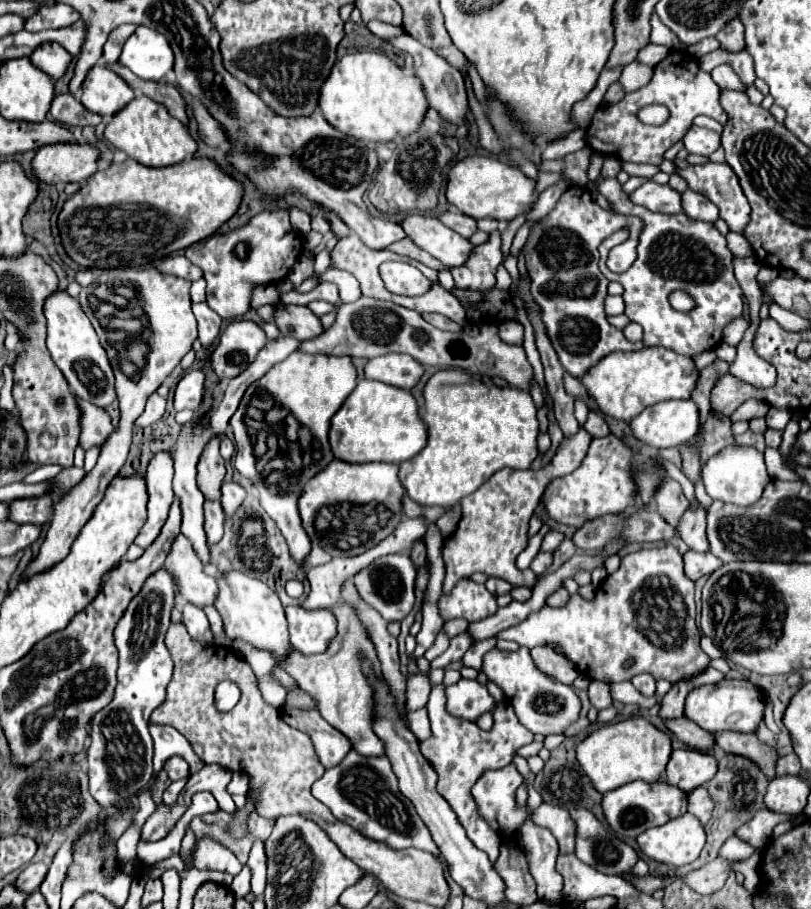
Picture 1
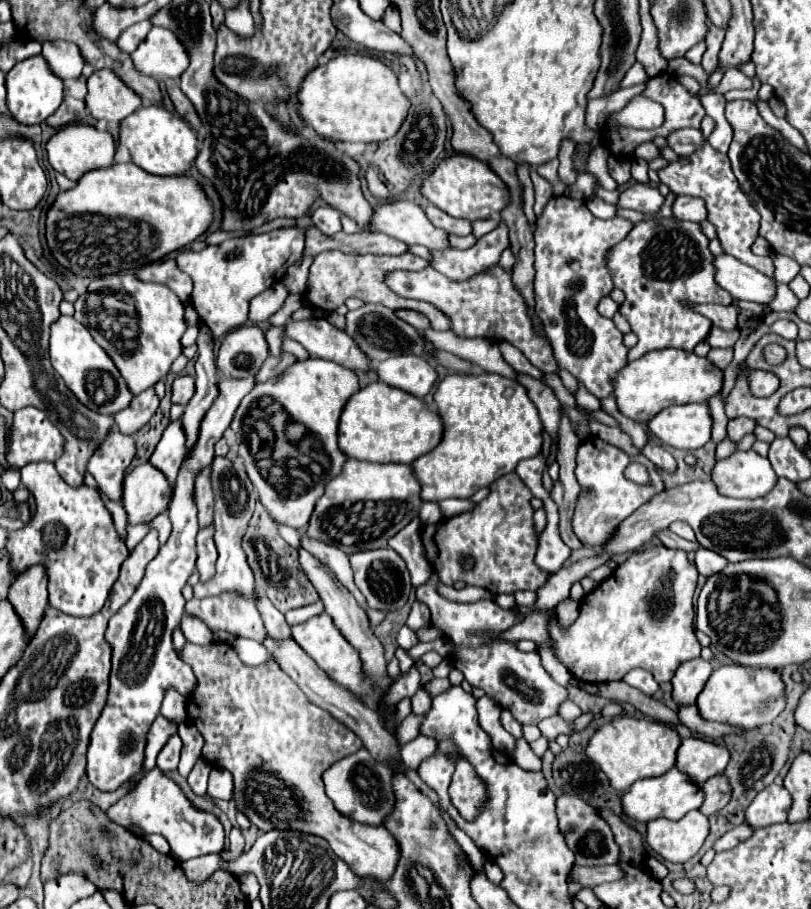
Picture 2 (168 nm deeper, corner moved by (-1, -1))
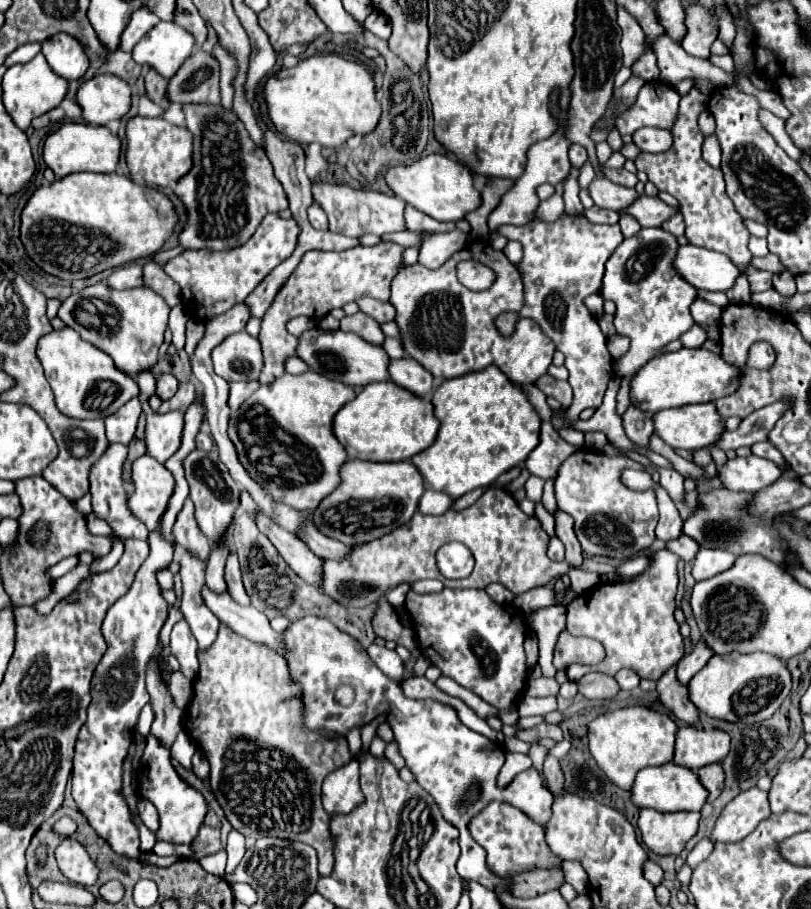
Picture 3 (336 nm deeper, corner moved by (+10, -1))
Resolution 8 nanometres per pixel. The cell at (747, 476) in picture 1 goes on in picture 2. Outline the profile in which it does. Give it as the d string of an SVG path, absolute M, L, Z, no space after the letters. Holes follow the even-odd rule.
M735 450L729 458L717 460L711 478L723 496L759 498L777 482L771 462L755 450Z

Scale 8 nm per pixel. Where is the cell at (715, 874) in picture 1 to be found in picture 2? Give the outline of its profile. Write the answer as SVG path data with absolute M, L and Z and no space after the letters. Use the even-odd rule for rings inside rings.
M613 864L613 866L593 866L593 868L583 868L583 866L573 866L573 882L581 884L581 886L597 886L603 882L613 882L613 880L621 880L625 876L625 872Z

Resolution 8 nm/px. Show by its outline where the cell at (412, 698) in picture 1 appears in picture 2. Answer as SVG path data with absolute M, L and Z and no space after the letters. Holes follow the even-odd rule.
M411 712L411 714L401 722L401 728L399 728L399 732L397 732L397 738L399 738L401 744L413 740L413 738L419 734L419 724L423 722L423 716L425 716L425 714L413 714L413 712Z

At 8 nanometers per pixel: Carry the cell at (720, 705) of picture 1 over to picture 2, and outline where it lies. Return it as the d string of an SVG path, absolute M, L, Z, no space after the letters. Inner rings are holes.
M719 666L697 696L697 708L705 720L727 722L743 730L751 730L771 722L785 708L785 686L779 674L773 670Z

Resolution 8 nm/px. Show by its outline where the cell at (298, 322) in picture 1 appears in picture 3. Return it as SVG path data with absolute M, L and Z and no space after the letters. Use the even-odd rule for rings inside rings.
M312 328L298 338L298 356L308 364L308 368L312 368L312 372L326 376L330 380L338 380L352 388L366 386L370 382L390 380L388 374L390 356L386 354L386 350L382 346L362 340L358 334L352 332L342 332L342 330L330 332L322 328Z

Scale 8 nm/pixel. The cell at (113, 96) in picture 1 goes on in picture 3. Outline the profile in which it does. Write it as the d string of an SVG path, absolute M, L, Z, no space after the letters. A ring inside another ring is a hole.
M96 74L80 86L76 98L90 124L104 126L130 110L130 86L114 74Z

